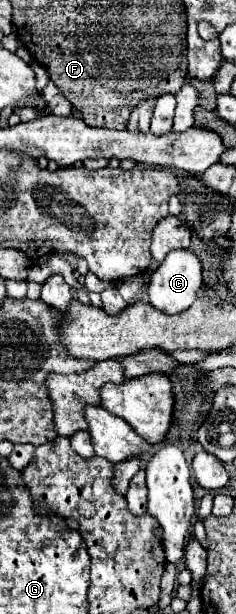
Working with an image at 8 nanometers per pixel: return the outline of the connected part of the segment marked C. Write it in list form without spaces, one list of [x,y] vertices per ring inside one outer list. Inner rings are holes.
[[[174,250],[164,258],[164,262],[158,266],[158,270],[152,274],[148,284],[148,298],[150,304],[164,314],[180,314],[190,308],[190,304],[198,298],[202,288],[202,266],[200,258],[192,254],[190,250]]]

